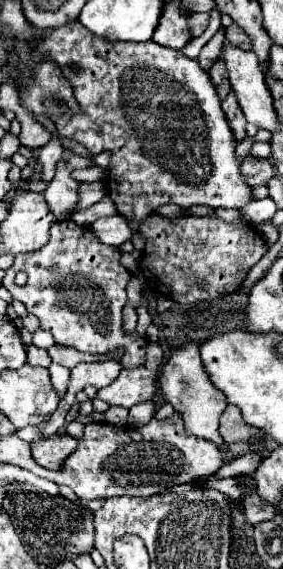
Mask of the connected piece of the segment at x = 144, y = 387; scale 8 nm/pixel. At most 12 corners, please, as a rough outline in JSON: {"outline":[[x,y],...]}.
{"outline":[[150,343],[146,365],[122,369],[98,399],[128,409],[152,401],[162,347]]}

